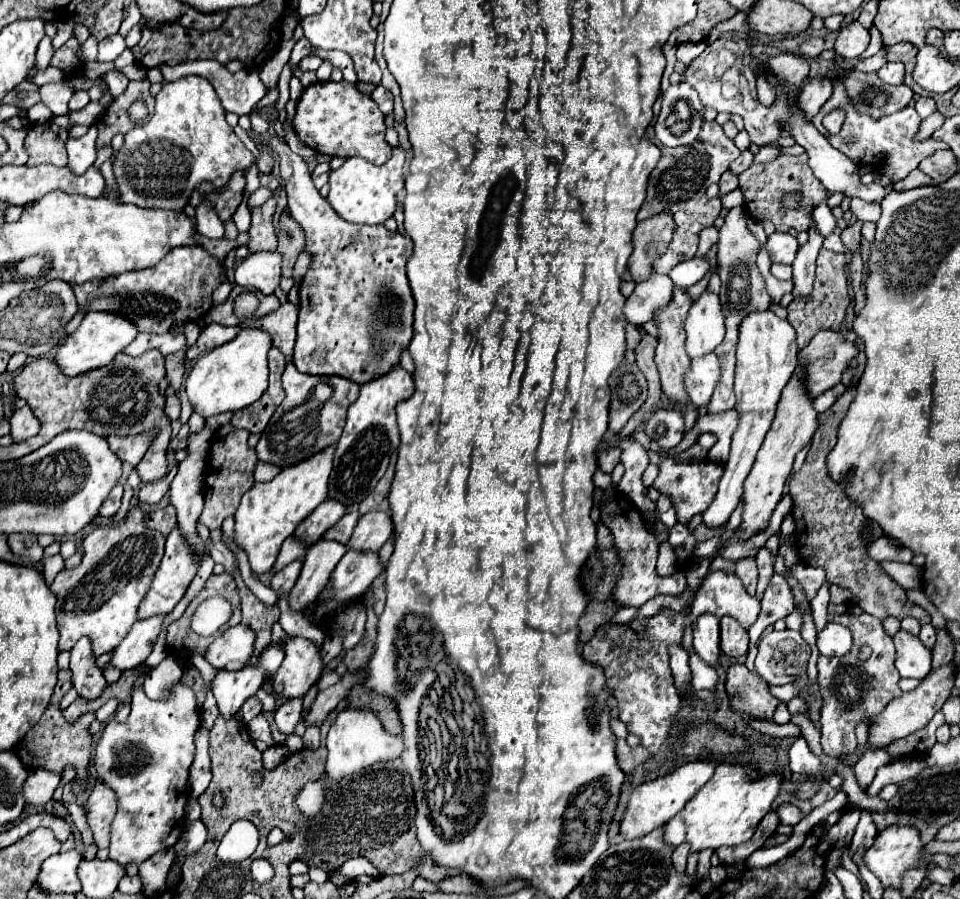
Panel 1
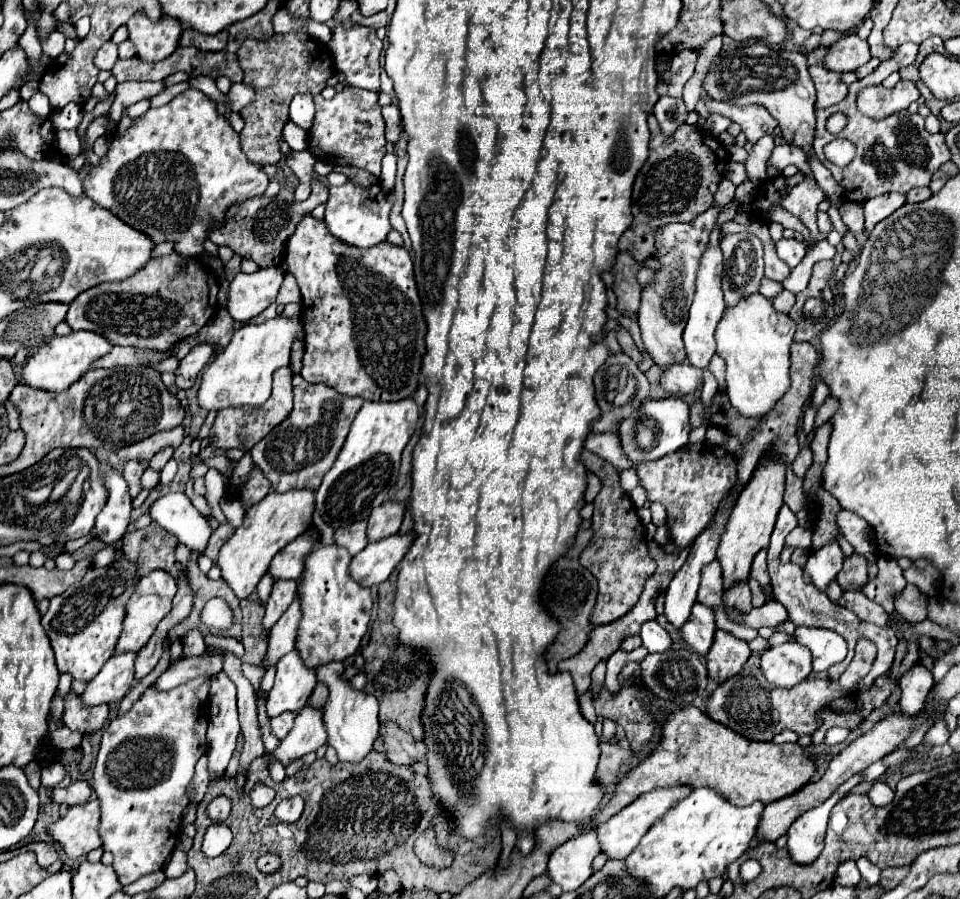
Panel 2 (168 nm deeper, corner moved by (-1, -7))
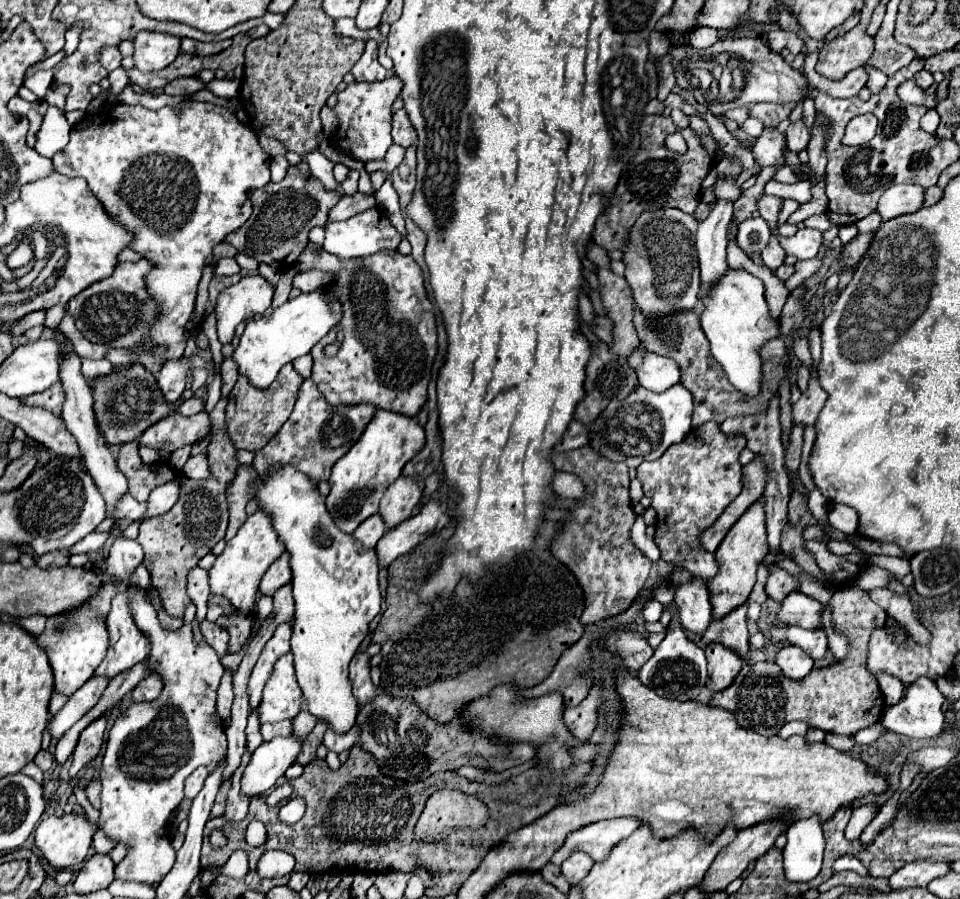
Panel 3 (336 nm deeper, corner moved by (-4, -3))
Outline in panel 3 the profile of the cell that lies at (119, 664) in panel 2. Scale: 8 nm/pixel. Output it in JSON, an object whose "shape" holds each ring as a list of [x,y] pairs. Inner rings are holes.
{"shape":[[[90,678],[82,688],[78,688],[68,698],[68,702],[60,708],[60,712],[56,712],[50,718],[48,728],[50,728],[52,740],[60,740],[64,736],[64,732],[70,730],[100,700],[100,696],[102,696],[106,686],[108,686],[108,680]]]}

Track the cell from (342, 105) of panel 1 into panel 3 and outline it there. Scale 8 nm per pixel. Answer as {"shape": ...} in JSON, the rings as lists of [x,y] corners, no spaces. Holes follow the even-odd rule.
{"shape":[[[388,76],[382,82],[352,82],[344,92],[338,94],[338,104],[334,112],[338,114],[340,126],[332,136],[336,148],[352,154],[360,162],[382,160],[386,150],[392,146],[392,104],[400,96],[402,80],[398,76]]]}

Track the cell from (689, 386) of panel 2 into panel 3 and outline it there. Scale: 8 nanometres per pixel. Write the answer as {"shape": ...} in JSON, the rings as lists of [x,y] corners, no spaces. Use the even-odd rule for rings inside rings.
{"shape":[[[644,352],[644,360],[636,368],[636,376],[640,386],[652,392],[664,392],[666,388],[680,382],[680,368],[672,358]]]}

